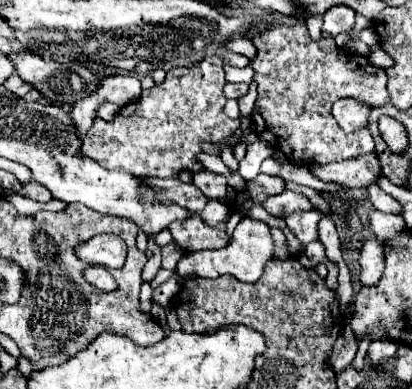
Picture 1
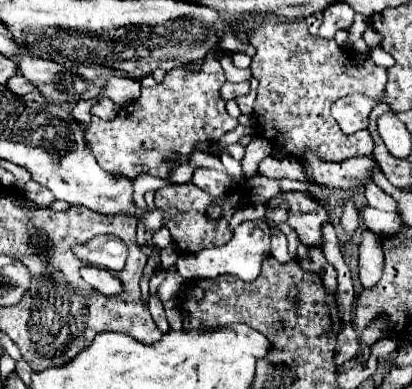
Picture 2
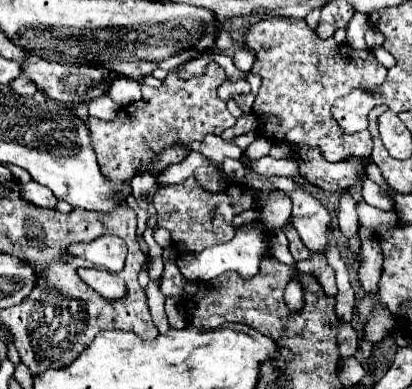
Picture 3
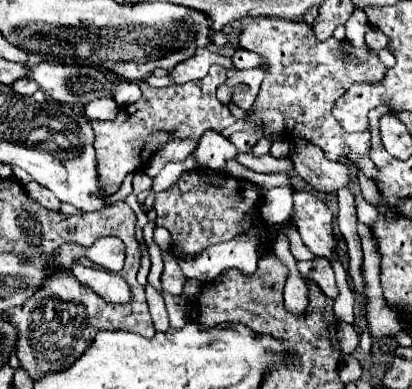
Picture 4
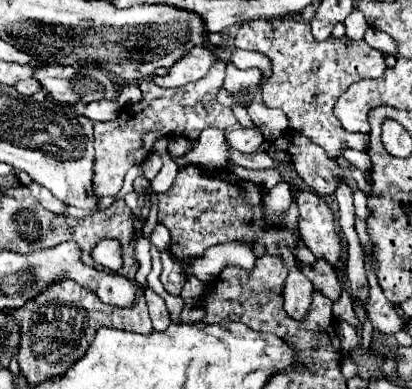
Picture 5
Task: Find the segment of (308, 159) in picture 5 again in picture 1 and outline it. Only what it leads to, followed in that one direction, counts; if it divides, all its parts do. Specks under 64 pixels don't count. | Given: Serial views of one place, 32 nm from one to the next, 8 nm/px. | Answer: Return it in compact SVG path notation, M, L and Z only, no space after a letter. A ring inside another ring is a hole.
M372 152L344 162L312 164L310 172L322 182L334 182L344 188L366 188L376 182L380 174L380 162Z

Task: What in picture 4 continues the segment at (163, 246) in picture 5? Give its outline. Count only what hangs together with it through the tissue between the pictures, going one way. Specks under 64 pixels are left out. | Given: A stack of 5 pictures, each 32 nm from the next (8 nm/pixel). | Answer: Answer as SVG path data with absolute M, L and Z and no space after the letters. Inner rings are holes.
M162 226L154 228L154 242L160 246L160 250L170 250L170 232Z

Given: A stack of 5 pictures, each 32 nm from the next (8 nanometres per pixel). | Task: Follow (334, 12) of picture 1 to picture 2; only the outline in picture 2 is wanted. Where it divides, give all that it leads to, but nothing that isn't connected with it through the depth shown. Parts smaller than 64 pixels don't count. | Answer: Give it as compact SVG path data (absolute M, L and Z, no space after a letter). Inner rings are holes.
M330 4L322 12L322 26L318 28L320 38L334 38L338 30L350 28L354 20L354 10L348 4Z

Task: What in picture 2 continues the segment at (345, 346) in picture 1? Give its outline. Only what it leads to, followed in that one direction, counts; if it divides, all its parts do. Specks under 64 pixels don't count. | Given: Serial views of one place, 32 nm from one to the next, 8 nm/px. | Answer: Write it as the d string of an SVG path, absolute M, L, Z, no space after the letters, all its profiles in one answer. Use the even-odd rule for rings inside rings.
M344 324L340 328L336 346L336 366L340 368L346 360L352 360L356 352L358 352L358 332L352 328L352 324Z

